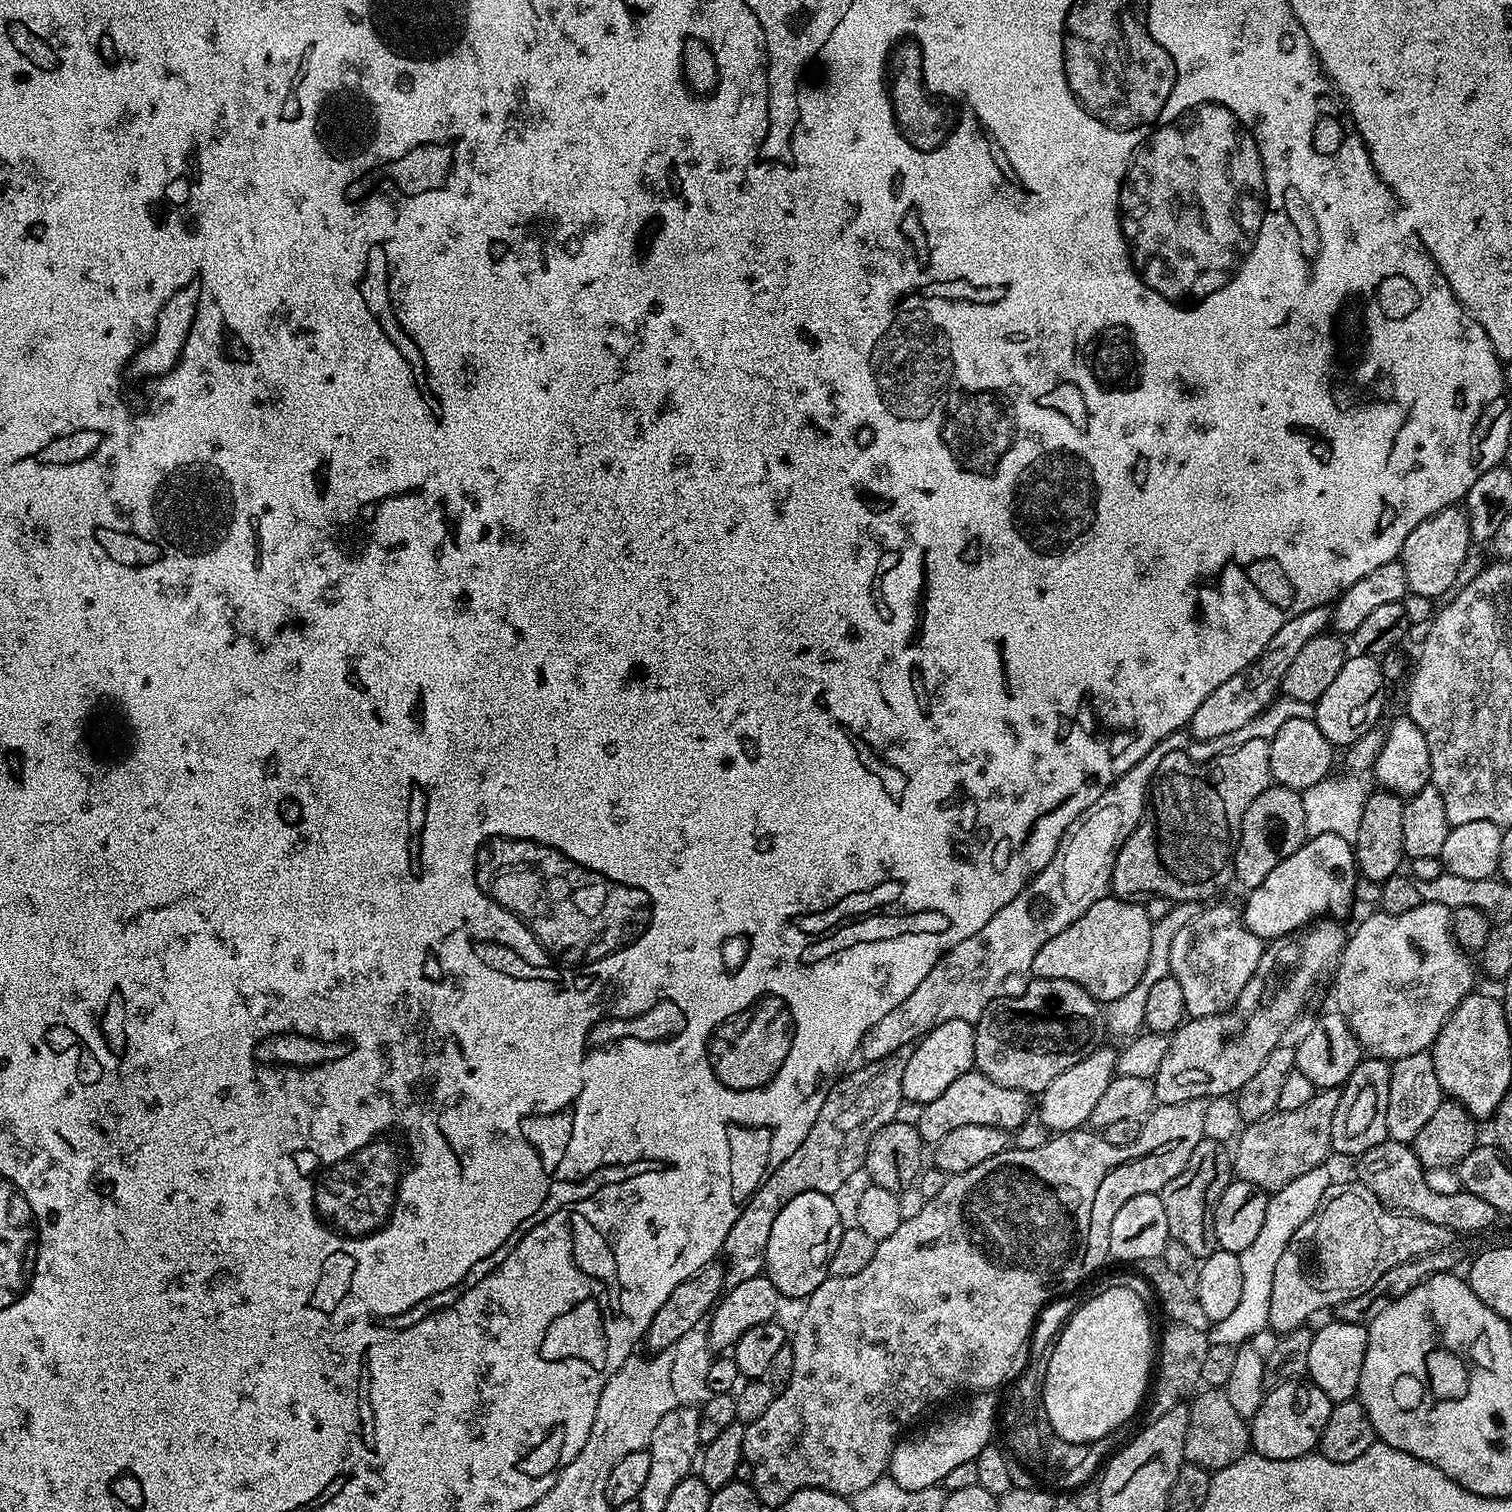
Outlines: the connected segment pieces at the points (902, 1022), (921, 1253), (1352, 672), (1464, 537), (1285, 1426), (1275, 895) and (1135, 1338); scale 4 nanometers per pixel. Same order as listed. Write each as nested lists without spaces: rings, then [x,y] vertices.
[[[1181,730],[1167,736],[1161,744],[1155,744],[1150,754],[1130,766],[1130,770],[1126,770],[1126,774],[1122,774],[1122,778],[1118,778],[1118,782],[1090,806],[1088,813],[1068,829],[1054,858],[1032,879],[1032,883],[1009,904],[1002,906],[978,934],[970,934],[970,938],[949,950],[934,970],[922,978],[918,990],[914,990],[906,1002],[898,1002],[882,1022],[864,1035],[862,1051],[865,1061],[895,1056],[899,1048],[915,1045],[927,1032],[942,1026],[942,1022],[979,1020],[990,1001],[997,999],[999,988],[1011,976],[1027,973],[1034,962],[1034,954],[1038,954],[1054,934],[1062,934],[1062,930],[1090,910],[1094,902],[1109,895],[1116,854],[1144,817],[1148,790],[1152,775],[1158,770],[1158,762],[1177,750],[1186,750],[1192,760],[1203,762],[1218,755],[1222,744],[1218,740],[1193,740],[1187,731]]]
[[[1187,1100],[1177,1104],[1162,1104],[1153,1107],[1146,1119],[1140,1125],[1138,1138],[1130,1142],[1130,1146],[1110,1146],[1103,1135],[1092,1130],[1077,1130],[1061,1132],[1053,1135],[1038,1150],[1022,1150],[1012,1146],[1008,1151],[994,1158],[986,1158],[974,1170],[966,1170],[957,1176],[948,1177],[946,1186],[935,1198],[924,1201],[922,1210],[914,1218],[904,1220],[890,1234],[890,1238],[879,1241],[874,1250],[874,1258],[859,1274],[849,1276],[829,1275],[827,1280],[811,1292],[803,1301],[804,1309],[800,1312],[800,1321],[796,1329],[790,1332],[790,1347],[794,1354],[794,1370],[790,1374],[790,1382],[786,1387],[777,1391],[772,1397],[766,1414],[758,1418],[744,1430],[743,1463],[750,1466],[752,1471],[752,1488],[765,1509],[774,1510],[782,1506],[798,1490],[803,1488],[825,1488],[845,1498],[851,1498],[866,1490],[866,1486],[874,1486],[874,1482],[885,1479],[888,1462],[892,1459],[892,1450],[901,1439],[900,1427],[911,1422],[915,1416],[924,1412],[927,1404],[936,1404],[955,1392],[967,1394],[984,1394],[988,1388],[996,1388],[999,1384],[1015,1381],[1025,1371],[1028,1364],[1028,1343],[1032,1340],[1032,1327],[1040,1316],[1040,1311],[1048,1304],[1051,1296],[1060,1296],[1071,1290],[1075,1284],[1080,1284],[1091,1272],[1096,1272],[1103,1266],[1104,1260],[1109,1259],[1110,1246],[1110,1216],[1096,1214],[1092,1220],[1094,1204],[1100,1186],[1104,1184],[1104,1172],[1110,1164],[1118,1164],[1126,1158],[1136,1158],[1136,1178],[1142,1180],[1144,1188],[1126,1188],[1124,1196],[1134,1197],[1138,1194],[1159,1193],[1160,1189],[1170,1182],[1190,1162],[1190,1154],[1194,1154],[1194,1146],[1205,1139],[1202,1121],[1206,1115],[1208,1100]]]
[[[1349,655],[1333,684],[1316,700],[1316,725],[1332,745],[1350,746],[1379,725],[1376,723],[1384,712],[1384,672],[1380,664],[1374,656]]]
[[[1456,506],[1442,510],[1426,518],[1426,522],[1414,526],[1398,557],[1400,565],[1406,570],[1409,592],[1433,598],[1439,598],[1443,592],[1451,593],[1452,583],[1459,578],[1460,571],[1464,568],[1464,559],[1468,556],[1468,544],[1472,543],[1468,517]]]
[[[1293,1382],[1269,1387],[1265,1391],[1262,1406],[1258,1406],[1258,1414],[1250,1421],[1251,1447],[1260,1455],[1275,1460],[1289,1460],[1315,1453],[1322,1438],[1322,1430],[1326,1430],[1326,1422],[1330,1418],[1333,1407],[1333,1401],[1328,1400],[1326,1394],[1322,1394],[1322,1390],[1318,1390],[1311,1382]]]
[[[1338,834],[1309,835],[1302,847],[1294,850],[1290,858],[1282,858],[1282,862],[1278,862],[1278,866],[1274,866],[1274,870],[1266,874],[1265,880],[1247,893],[1248,901],[1242,904],[1244,925],[1254,934],[1258,934],[1261,940],[1271,942],[1279,936],[1299,932],[1301,928],[1307,928],[1309,924],[1324,917],[1344,918],[1348,907],[1356,900],[1357,881],[1358,869],[1353,841],[1339,837]]]
[[[1108,1288],[1105,1292],[1100,1292],[1097,1296],[1090,1297],[1089,1300],[1069,1318],[1068,1325],[1061,1330],[1060,1337],[1057,1338],[1056,1345],[1053,1346],[1052,1353],[1048,1356],[1048,1369],[1042,1372],[1044,1418],[1048,1420],[1050,1428],[1055,1432],[1058,1439],[1065,1439],[1066,1442],[1070,1443],[1092,1446],[1095,1440],[1100,1440],[1103,1436],[1110,1435],[1115,1428],[1122,1427],[1123,1424],[1139,1410],[1140,1403],[1142,1403],[1142,1408],[1146,1400],[1146,1393],[1150,1388],[1150,1377],[1153,1375],[1153,1372],[1154,1340],[1152,1344],[1152,1320],[1148,1317],[1148,1308],[1144,1305],[1143,1298],[1132,1288]]]

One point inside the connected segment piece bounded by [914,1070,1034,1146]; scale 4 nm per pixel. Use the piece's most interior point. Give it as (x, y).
(973, 1100)

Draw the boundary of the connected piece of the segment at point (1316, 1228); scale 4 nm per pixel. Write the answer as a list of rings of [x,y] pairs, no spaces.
[[[1334,1182],[1329,1186],[1326,1194],[1322,1194],[1318,1202],[1318,1210],[1314,1210],[1314,1214],[1310,1214],[1310,1218],[1302,1222],[1302,1226],[1298,1226],[1286,1250],[1282,1250],[1278,1266],[1274,1266],[1268,1328],[1276,1331],[1276,1334],[1303,1328],[1315,1312],[1320,1312],[1323,1308],[1335,1309],[1344,1300],[1352,1299],[1367,1291],[1392,1266],[1398,1266],[1407,1260],[1416,1260],[1420,1256],[1443,1248],[1453,1247],[1454,1233],[1446,1226],[1434,1226],[1434,1222],[1426,1222],[1417,1216],[1395,1211],[1387,1204],[1383,1204],[1366,1185],[1359,1182],[1351,1183]]]

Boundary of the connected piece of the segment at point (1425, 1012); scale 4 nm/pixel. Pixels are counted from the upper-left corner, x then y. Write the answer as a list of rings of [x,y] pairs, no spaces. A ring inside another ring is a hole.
[[[1423,903],[1414,906],[1414,910],[1409,910],[1407,914],[1398,914],[1397,916],[1379,910],[1373,912],[1373,916],[1366,917],[1353,932],[1351,929],[1344,951],[1340,953],[1340,962],[1334,969],[1334,977],[1336,976],[1336,1004],[1334,1004],[1334,1008],[1340,1013],[1341,1018],[1348,1023],[1350,1030],[1358,1038],[1361,1049],[1369,1057],[1395,1062],[1410,1054],[1418,1054],[1431,1049],[1432,1043],[1438,1038],[1438,1034],[1444,1023],[1450,1018],[1450,1014],[1463,1002],[1464,997],[1473,991],[1472,983],[1475,982],[1476,976],[1478,977],[1478,972],[1474,967],[1473,957],[1466,954],[1452,936],[1452,914],[1446,906]]]

